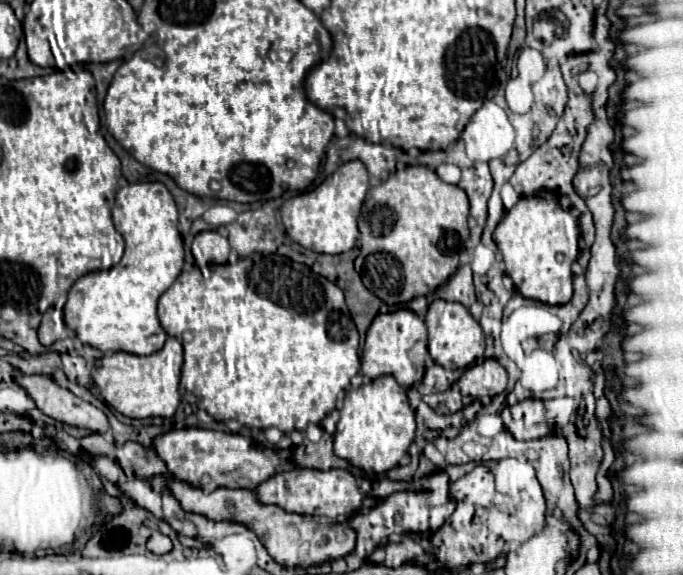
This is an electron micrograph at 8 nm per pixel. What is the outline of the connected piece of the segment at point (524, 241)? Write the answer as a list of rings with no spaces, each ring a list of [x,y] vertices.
[[[520,198],[496,226],[494,242],[516,292],[542,304],[560,306],[572,298],[572,262],[578,256],[578,226],[556,198]]]

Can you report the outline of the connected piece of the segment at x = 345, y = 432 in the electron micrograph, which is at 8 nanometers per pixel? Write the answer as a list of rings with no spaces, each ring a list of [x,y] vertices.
[[[380,376],[346,394],[334,432],[334,452],[366,474],[382,474],[400,464],[414,440],[414,432],[414,410],[408,404],[406,390],[392,376]]]

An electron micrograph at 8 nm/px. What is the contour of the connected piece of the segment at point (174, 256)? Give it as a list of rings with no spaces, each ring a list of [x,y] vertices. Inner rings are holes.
[[[160,182],[130,184],[118,190],[112,220],[126,242],[122,260],[106,272],[82,276],[70,288],[64,322],[84,344],[102,352],[154,354],[166,342],[166,332],[156,316],[156,302],[174,284],[184,266],[176,202]]]

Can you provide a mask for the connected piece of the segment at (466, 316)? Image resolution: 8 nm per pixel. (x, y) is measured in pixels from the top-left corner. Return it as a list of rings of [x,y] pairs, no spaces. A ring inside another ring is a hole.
[[[434,300],[428,308],[424,322],[428,328],[428,352],[436,364],[440,364],[442,368],[456,370],[456,368],[468,368],[480,362],[484,354],[484,332],[462,304]]]

